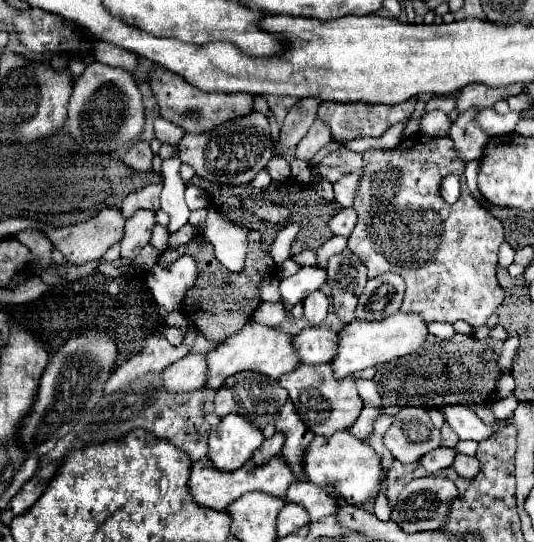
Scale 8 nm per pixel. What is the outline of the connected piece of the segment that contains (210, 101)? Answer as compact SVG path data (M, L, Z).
M156 69L154 75L150 77L154 95L158 97L160 105L160 115L168 119L170 123L182 127L186 133L200 135L202 131L212 131L214 127L228 123L230 119L238 119L242 115L250 115L254 111L254 97L246 93L234 93L234 95L224 95L224 93L204 93L198 87L192 87L186 83L176 73L170 73L166 69Z

